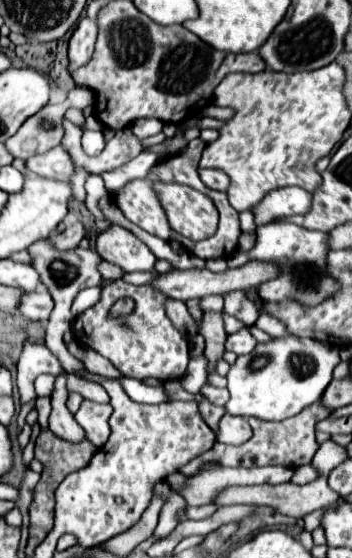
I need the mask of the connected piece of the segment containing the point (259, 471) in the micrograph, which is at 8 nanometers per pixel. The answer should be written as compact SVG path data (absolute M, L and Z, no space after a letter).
M209 466L205 470L201 470L199 474L187 478L181 472L173 472L171 476L165 478L165 482L179 494L185 498L187 506L203 506L203 504L213 504L217 500L217 496L229 488L229 486L253 486L253 484L281 484L281 482L289 482L293 474L293 468L281 468L281 466L263 466L263 468L225 468L225 466Z

